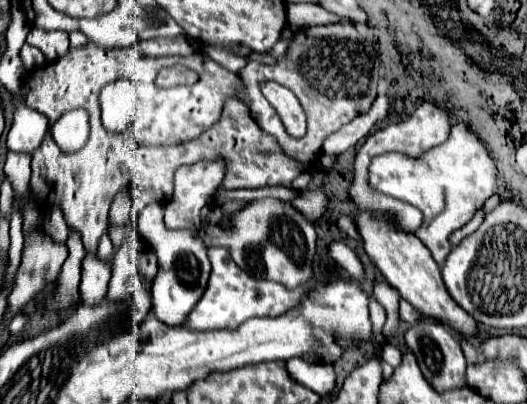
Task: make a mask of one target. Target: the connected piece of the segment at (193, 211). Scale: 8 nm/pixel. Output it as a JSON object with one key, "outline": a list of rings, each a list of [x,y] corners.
{"outline":[[[224,160],[200,161],[192,166],[182,166],[174,174],[174,198],[170,204],[166,204],[166,216],[164,222],[168,228],[190,228],[190,230],[200,230],[202,220],[200,220],[200,210],[208,204],[212,194],[216,192],[218,184],[222,182],[225,172]]]}

